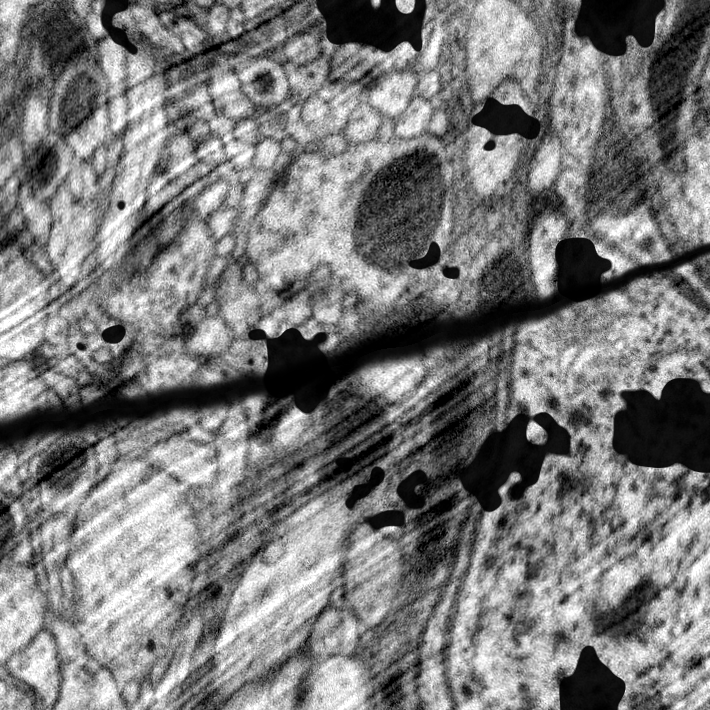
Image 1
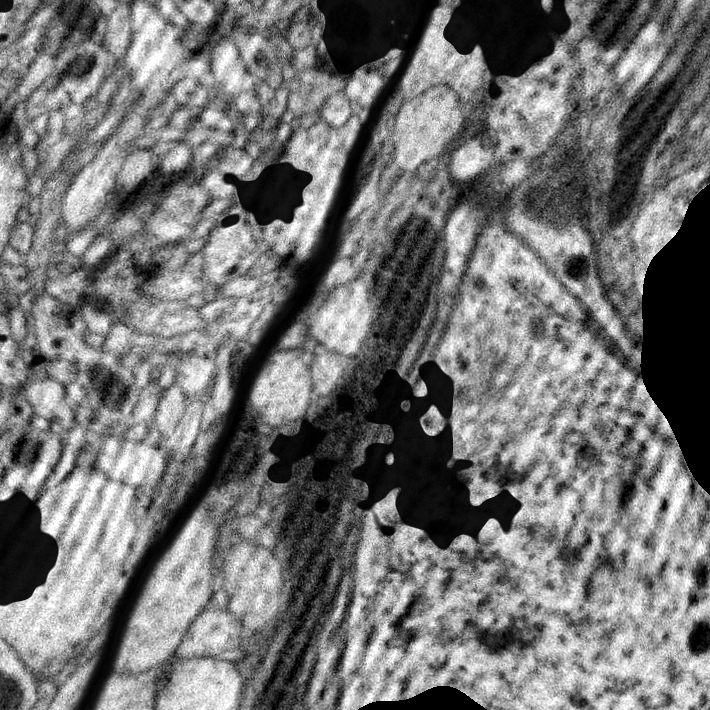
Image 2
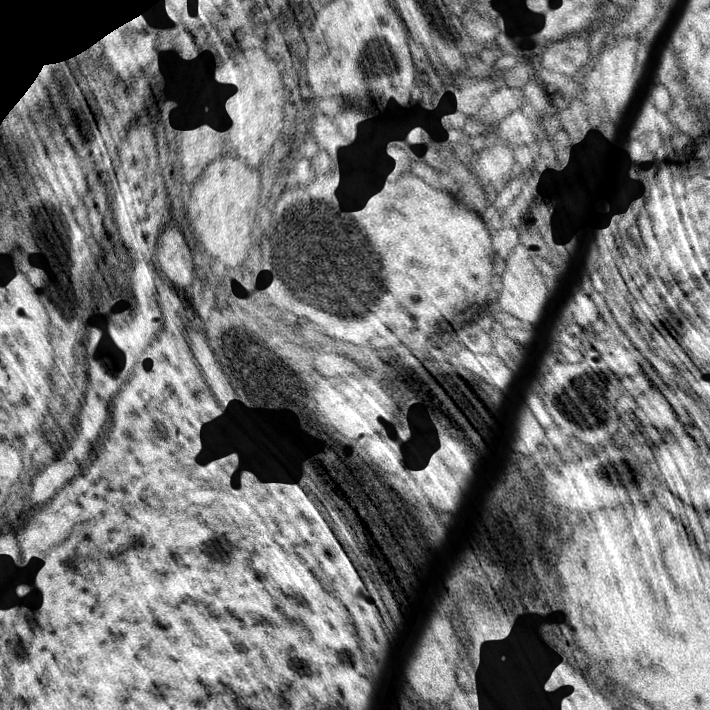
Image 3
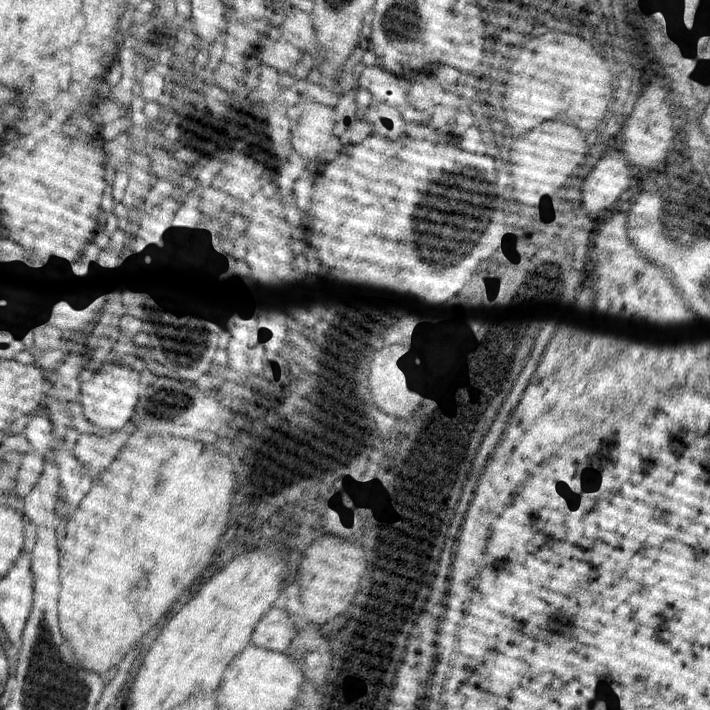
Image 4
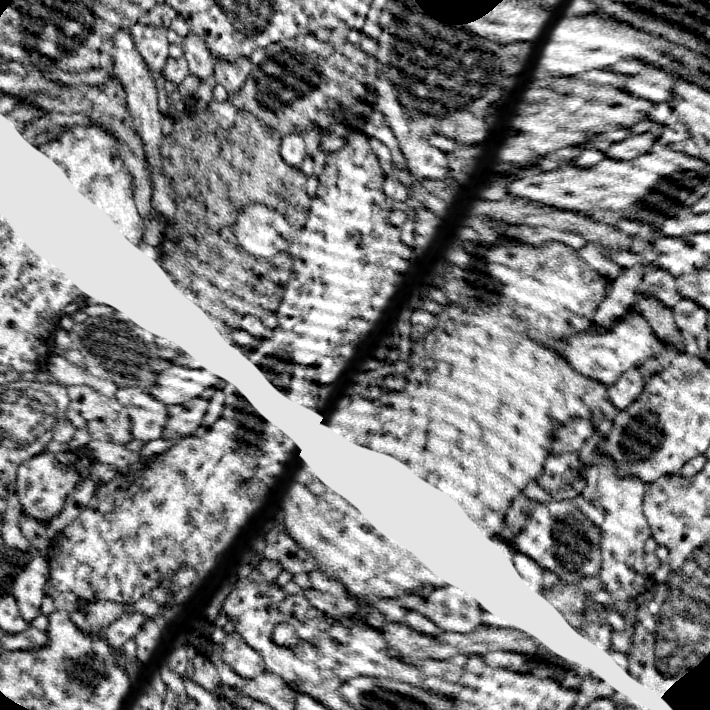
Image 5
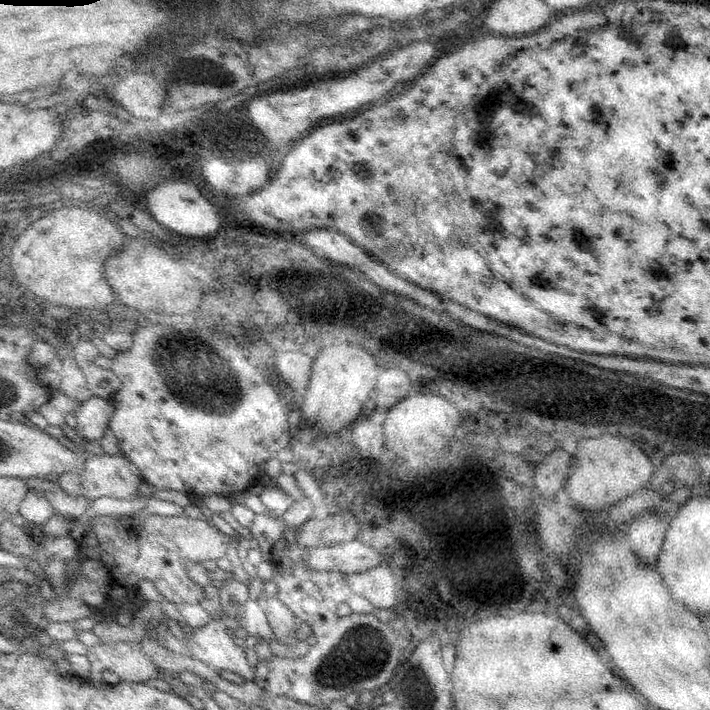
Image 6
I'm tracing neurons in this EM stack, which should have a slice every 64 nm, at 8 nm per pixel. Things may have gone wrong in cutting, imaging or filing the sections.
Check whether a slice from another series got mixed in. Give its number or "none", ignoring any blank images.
5

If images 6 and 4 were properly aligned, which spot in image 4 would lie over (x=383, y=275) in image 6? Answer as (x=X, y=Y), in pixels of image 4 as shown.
(x=546, y=331)

